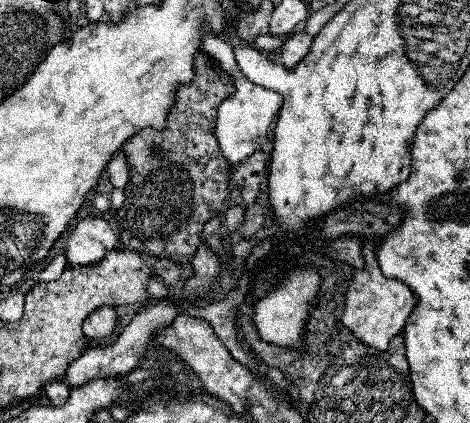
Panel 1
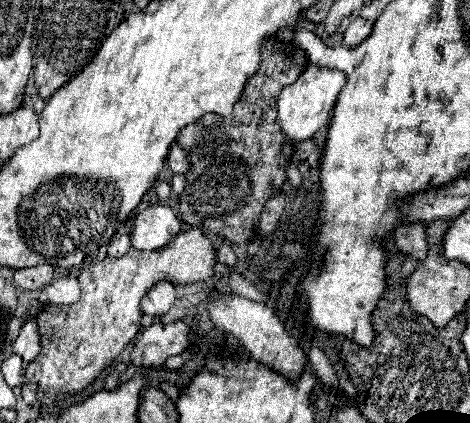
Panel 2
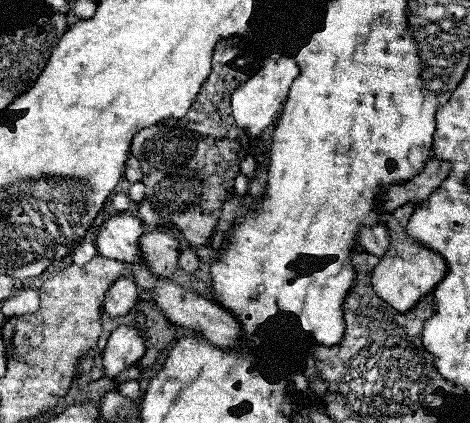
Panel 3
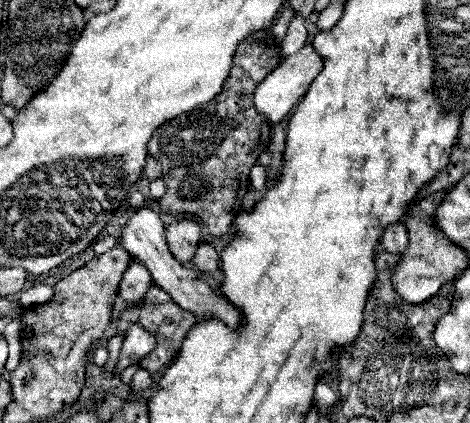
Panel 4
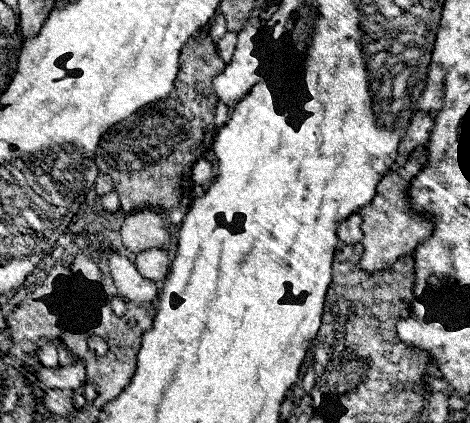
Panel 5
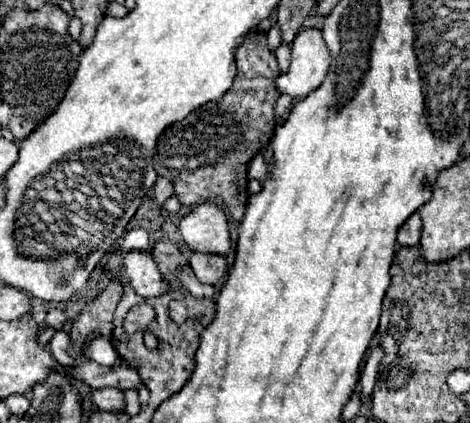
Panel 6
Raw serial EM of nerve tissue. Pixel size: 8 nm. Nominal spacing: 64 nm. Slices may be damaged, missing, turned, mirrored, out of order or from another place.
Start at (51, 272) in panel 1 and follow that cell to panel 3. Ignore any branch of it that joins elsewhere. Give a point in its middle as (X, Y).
(85, 251)

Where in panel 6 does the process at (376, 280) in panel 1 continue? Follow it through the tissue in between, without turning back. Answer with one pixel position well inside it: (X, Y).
(454, 218)

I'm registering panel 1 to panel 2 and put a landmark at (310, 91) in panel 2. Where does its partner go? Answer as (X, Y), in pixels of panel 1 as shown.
(249, 110)

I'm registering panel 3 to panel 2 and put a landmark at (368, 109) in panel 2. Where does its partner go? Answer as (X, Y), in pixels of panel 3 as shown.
(320, 102)

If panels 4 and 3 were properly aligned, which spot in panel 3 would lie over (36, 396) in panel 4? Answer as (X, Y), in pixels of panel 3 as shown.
(21, 407)

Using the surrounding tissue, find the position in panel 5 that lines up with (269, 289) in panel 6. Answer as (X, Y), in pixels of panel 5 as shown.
(212, 291)

